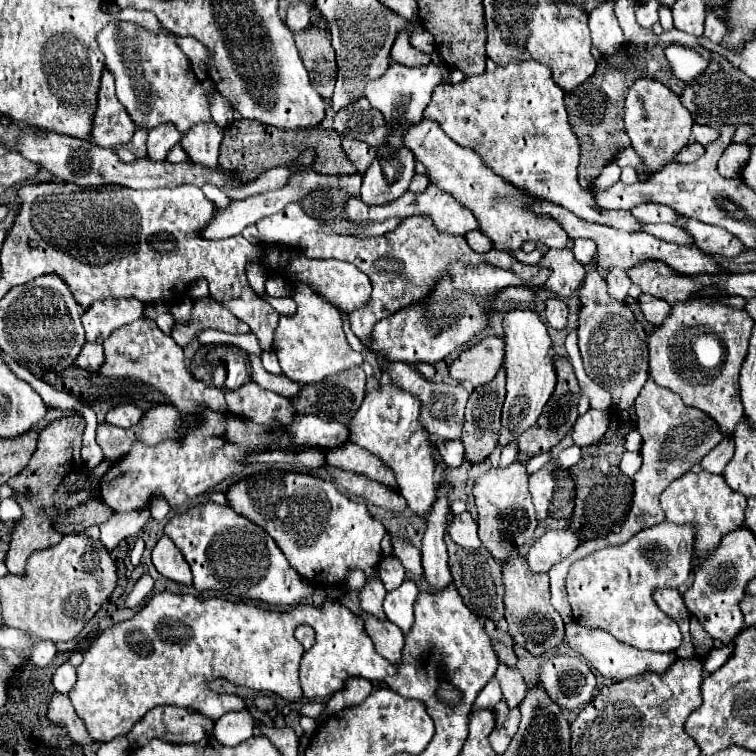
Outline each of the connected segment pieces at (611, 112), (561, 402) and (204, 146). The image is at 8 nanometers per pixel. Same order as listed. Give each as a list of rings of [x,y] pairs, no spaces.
[[[623,44],[617,54],[601,58],[597,64],[595,74],[575,88],[573,92],[565,94],[565,108],[569,114],[569,122],[573,132],[581,144],[581,164],[579,164],[579,184],[587,190],[589,182],[599,176],[603,166],[613,162],[617,150],[629,146],[627,132],[623,128],[623,114],[625,114],[625,99],[627,91],[635,78],[657,78],[675,94],[687,86],[683,80],[675,78],[671,66],[663,54],[663,46],[647,46],[647,44]]]
[[[557,358],[553,366],[555,366],[555,372],[557,372],[555,390],[553,390],[547,406],[543,408],[543,414],[539,416],[539,422],[517,438],[519,454],[523,454],[523,456],[539,456],[539,454],[549,452],[551,446],[559,444],[559,440],[573,428],[573,424],[577,420],[577,402],[579,402],[581,394],[579,394],[577,378],[573,374],[573,366],[571,366],[571,362],[567,358]]]
[[[211,122],[211,126],[199,124],[187,132],[187,138],[181,138],[181,146],[195,164],[213,170],[217,168],[221,138],[223,138],[223,130],[215,122]]]

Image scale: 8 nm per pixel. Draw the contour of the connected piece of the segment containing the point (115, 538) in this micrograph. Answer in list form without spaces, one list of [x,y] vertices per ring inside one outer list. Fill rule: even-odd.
[[[149,510],[133,512],[133,514],[113,514],[101,526],[101,542],[105,544],[107,550],[113,550],[123,538],[135,536],[149,518],[151,518]]]

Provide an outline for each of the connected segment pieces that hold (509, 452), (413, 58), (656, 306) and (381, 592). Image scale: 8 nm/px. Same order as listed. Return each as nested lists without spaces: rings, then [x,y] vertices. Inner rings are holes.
[[[511,442],[511,446],[505,446],[501,450],[501,460],[499,460],[499,468],[505,468],[505,466],[511,466],[515,462],[515,456],[517,456],[517,450],[515,450],[515,442]]]
[[[407,28],[397,32],[397,38],[395,38],[393,48],[391,48],[391,60],[399,62],[403,66],[419,66],[419,64],[431,62],[423,52],[413,48],[413,44],[411,44],[411,32]]]
[[[641,294],[637,304],[641,306],[641,312],[645,316],[647,322],[651,322],[653,326],[659,326],[663,322],[663,318],[669,314],[671,306],[659,298],[651,298],[651,294]]]
[[[377,576],[369,578],[369,580],[367,580],[367,586],[365,586],[363,592],[359,594],[359,598],[361,598],[361,608],[363,608],[365,612],[373,614],[373,616],[379,618],[379,620],[387,620],[387,616],[385,616],[385,612],[383,612],[383,608],[381,608],[385,594],[387,594],[387,590],[385,590],[383,582],[381,582]]]

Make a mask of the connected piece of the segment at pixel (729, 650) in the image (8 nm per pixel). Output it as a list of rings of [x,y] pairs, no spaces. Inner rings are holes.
[[[731,642],[729,646],[721,646],[721,648],[711,650],[711,654],[705,658],[705,670],[707,670],[707,674],[715,672],[717,668],[723,666],[723,662],[727,662],[727,658],[733,654],[733,646],[735,644]]]

